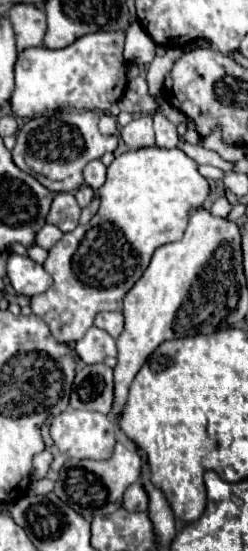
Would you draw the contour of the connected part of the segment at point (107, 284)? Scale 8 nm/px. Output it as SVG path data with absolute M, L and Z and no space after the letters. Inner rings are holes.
M159 146L127 150L119 154L107 168L107 182L97 190L101 196L101 206L97 214L85 226L77 226L73 232L63 234L63 238L49 250L43 268L53 276L53 286L43 294L31 296L31 312L39 316L51 330L51 334L65 344L73 344L93 326L99 312L121 310L125 294L141 278L155 248L181 240L189 214L201 206L209 196L207 180L197 172L197 162L185 152L171 148L163 150Z

